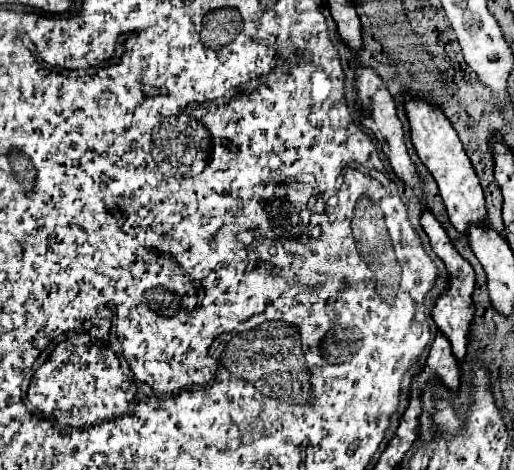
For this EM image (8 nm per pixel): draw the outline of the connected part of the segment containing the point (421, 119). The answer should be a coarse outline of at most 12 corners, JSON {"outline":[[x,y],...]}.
{"outline":[[406,102],[412,144],[452,226],[486,220],[484,192],[450,120]]}

